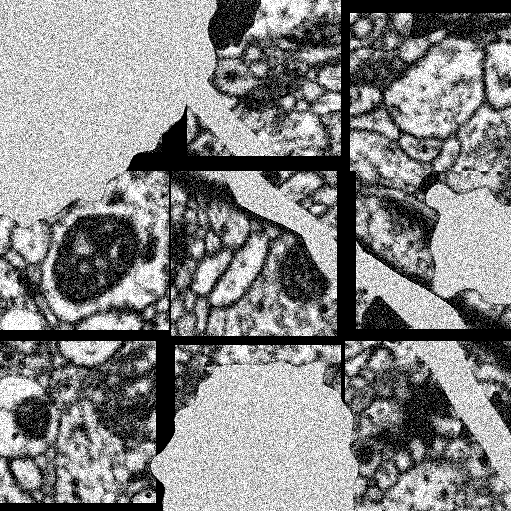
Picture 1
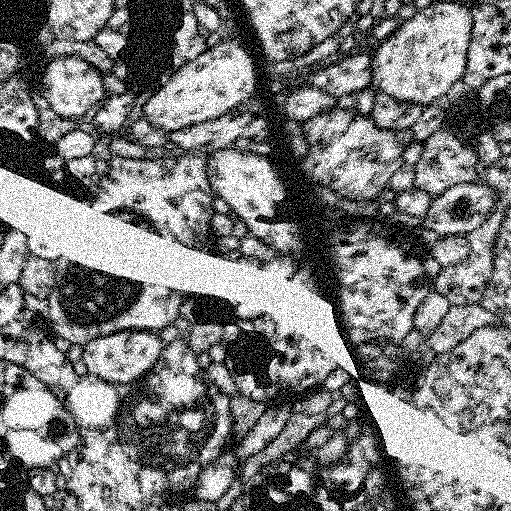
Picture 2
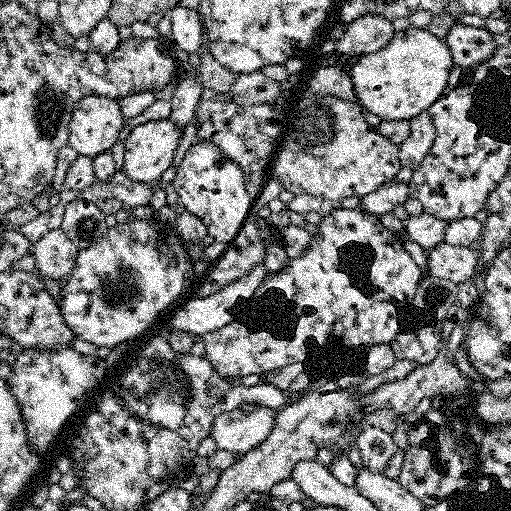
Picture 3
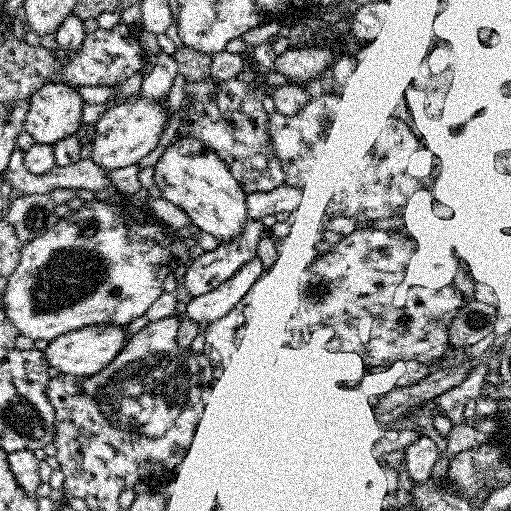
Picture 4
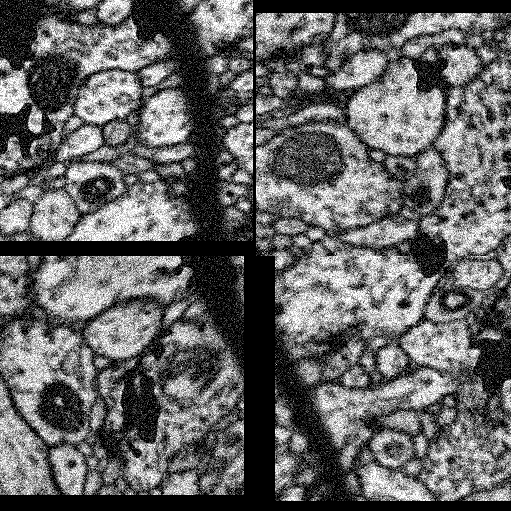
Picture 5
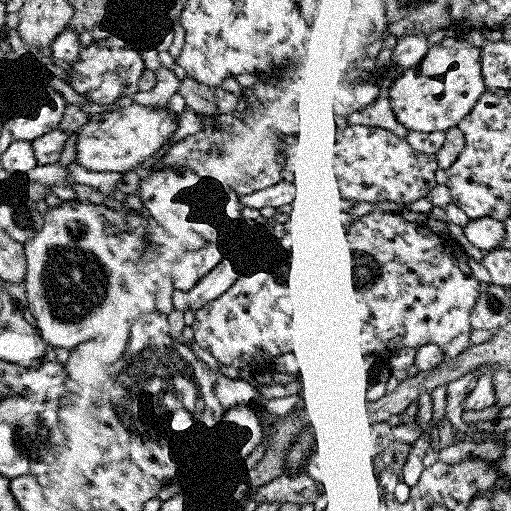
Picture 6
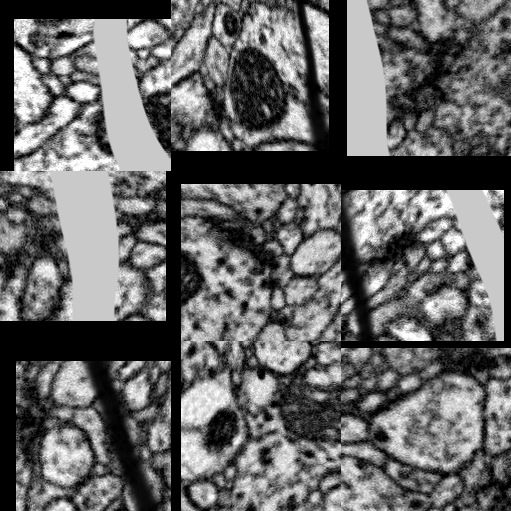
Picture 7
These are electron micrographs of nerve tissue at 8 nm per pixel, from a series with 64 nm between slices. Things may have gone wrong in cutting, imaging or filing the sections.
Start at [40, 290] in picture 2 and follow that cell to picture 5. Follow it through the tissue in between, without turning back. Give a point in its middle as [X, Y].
[54, 219]

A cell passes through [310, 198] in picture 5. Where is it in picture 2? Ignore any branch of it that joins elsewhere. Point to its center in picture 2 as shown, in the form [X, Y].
[339, 152]

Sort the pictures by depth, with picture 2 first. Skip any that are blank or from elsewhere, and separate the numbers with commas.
2, 7, 1, 6, 4, 3, 5

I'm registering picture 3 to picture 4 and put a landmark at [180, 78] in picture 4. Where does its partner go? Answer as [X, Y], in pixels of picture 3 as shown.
[205, 93]

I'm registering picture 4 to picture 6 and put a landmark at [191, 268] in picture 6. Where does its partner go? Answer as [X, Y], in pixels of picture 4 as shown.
[208, 273]

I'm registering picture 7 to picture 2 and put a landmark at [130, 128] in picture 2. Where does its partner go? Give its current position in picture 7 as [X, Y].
[115, 510]

